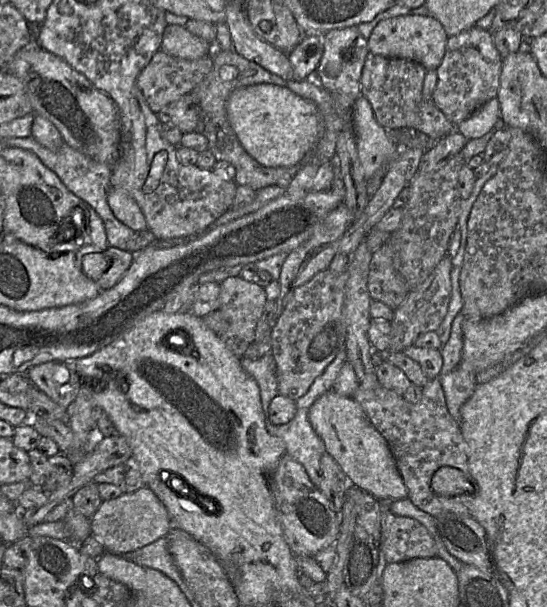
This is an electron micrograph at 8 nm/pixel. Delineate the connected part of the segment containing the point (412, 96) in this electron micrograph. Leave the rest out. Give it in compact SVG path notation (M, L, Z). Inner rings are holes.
M369 51L360 79L360 93L370 103L377 122L386 129L416 129L434 140L453 130L452 123L435 105L422 96L427 70L419 63L403 58L388 58Z

